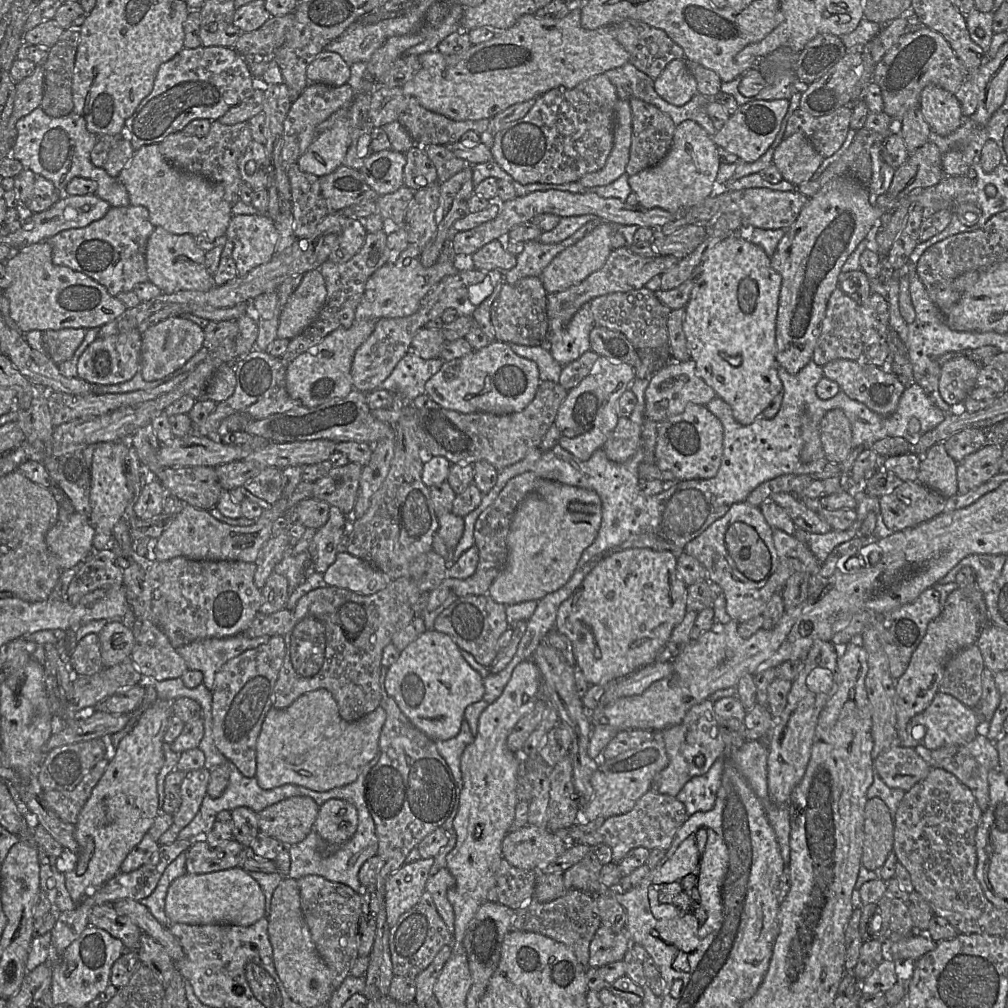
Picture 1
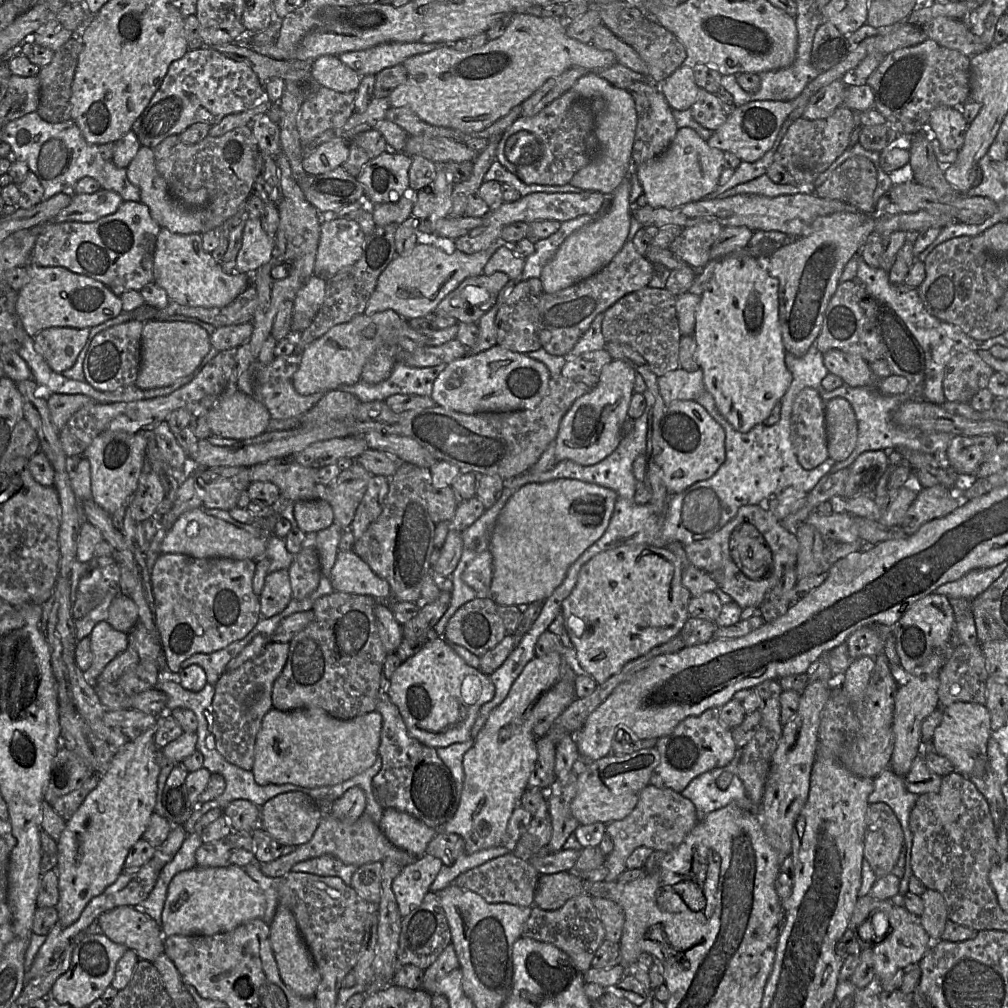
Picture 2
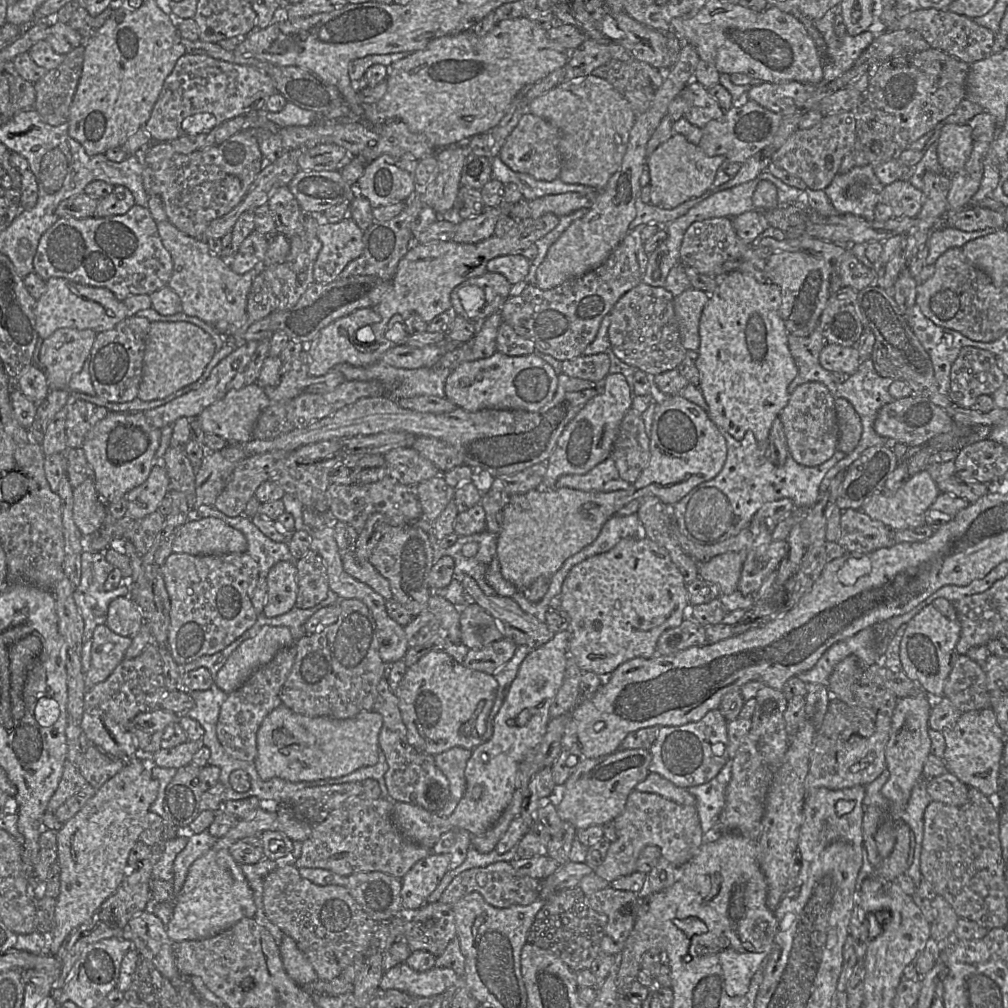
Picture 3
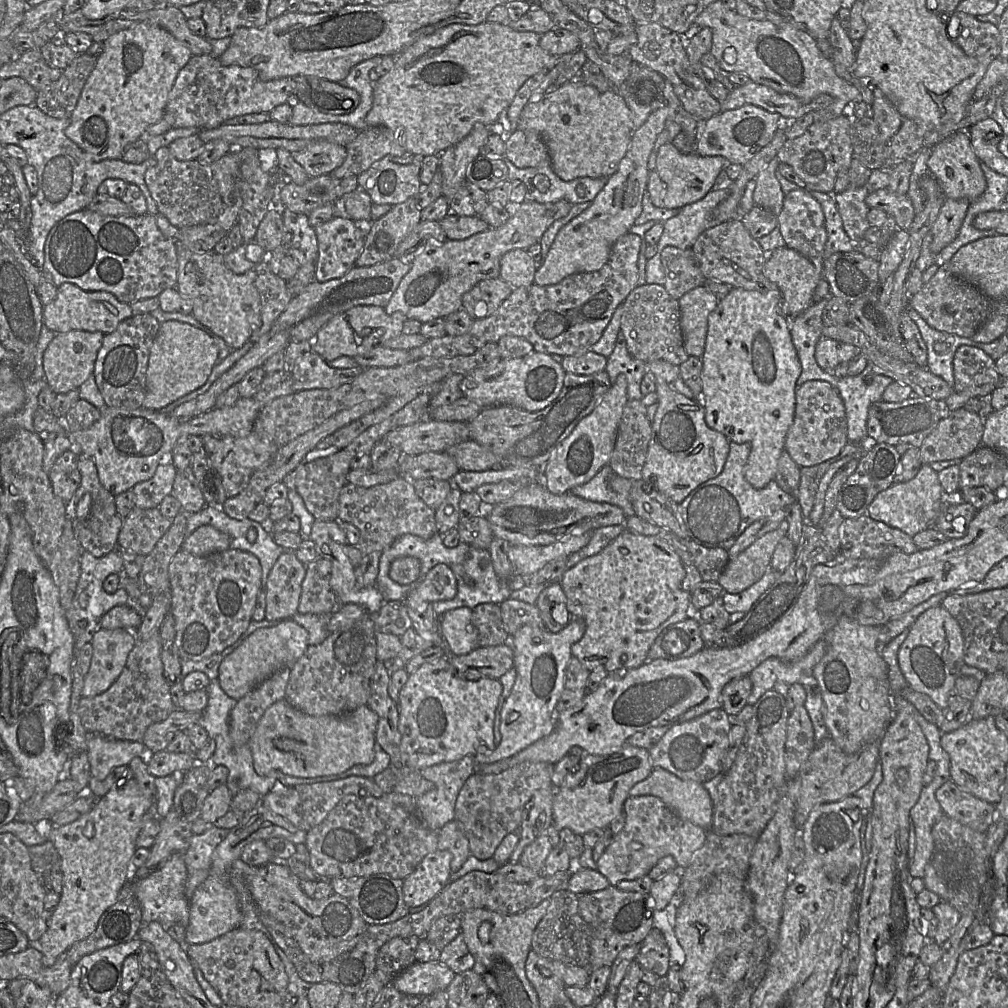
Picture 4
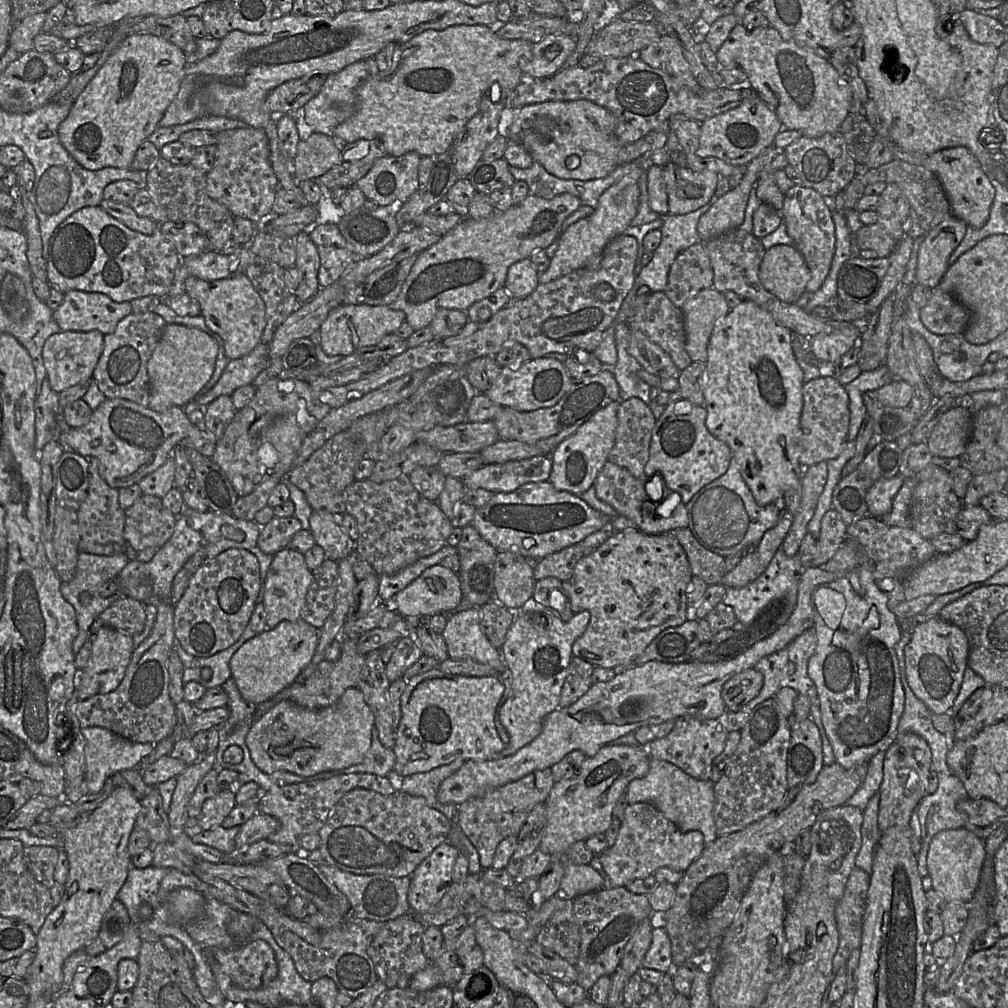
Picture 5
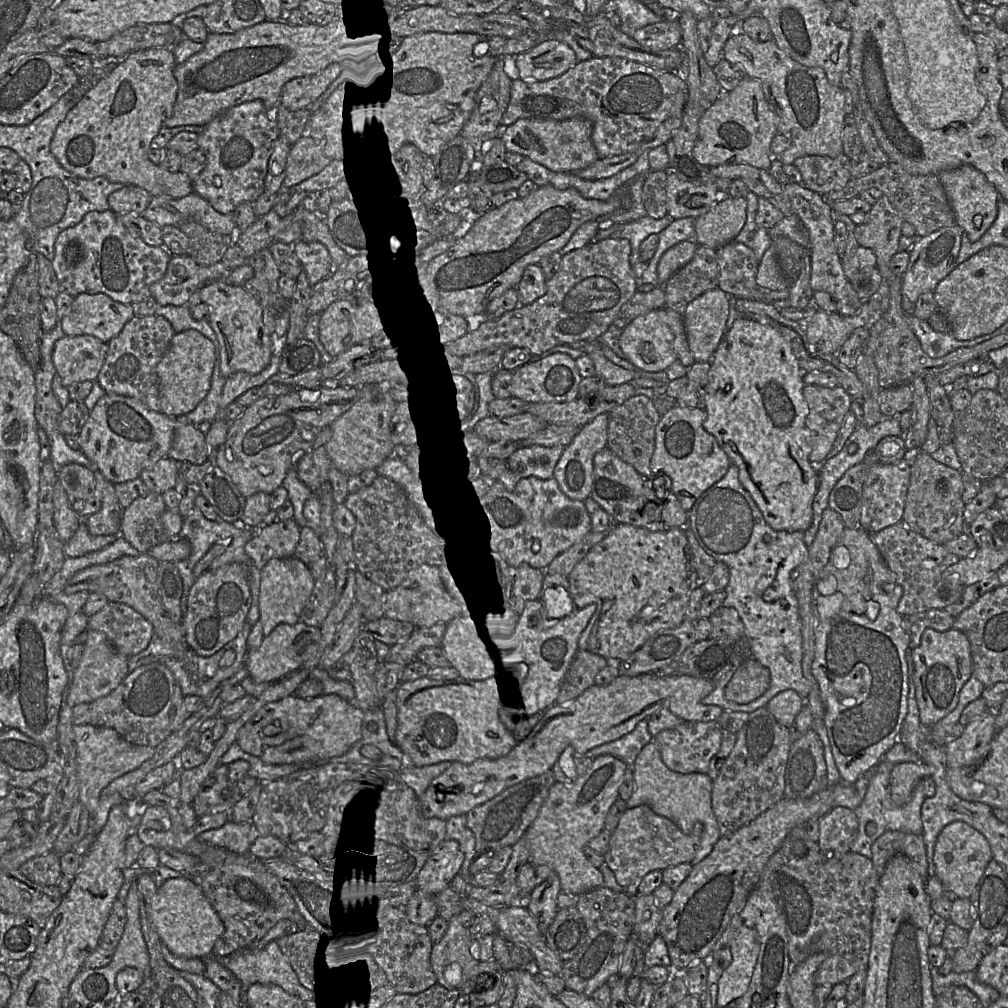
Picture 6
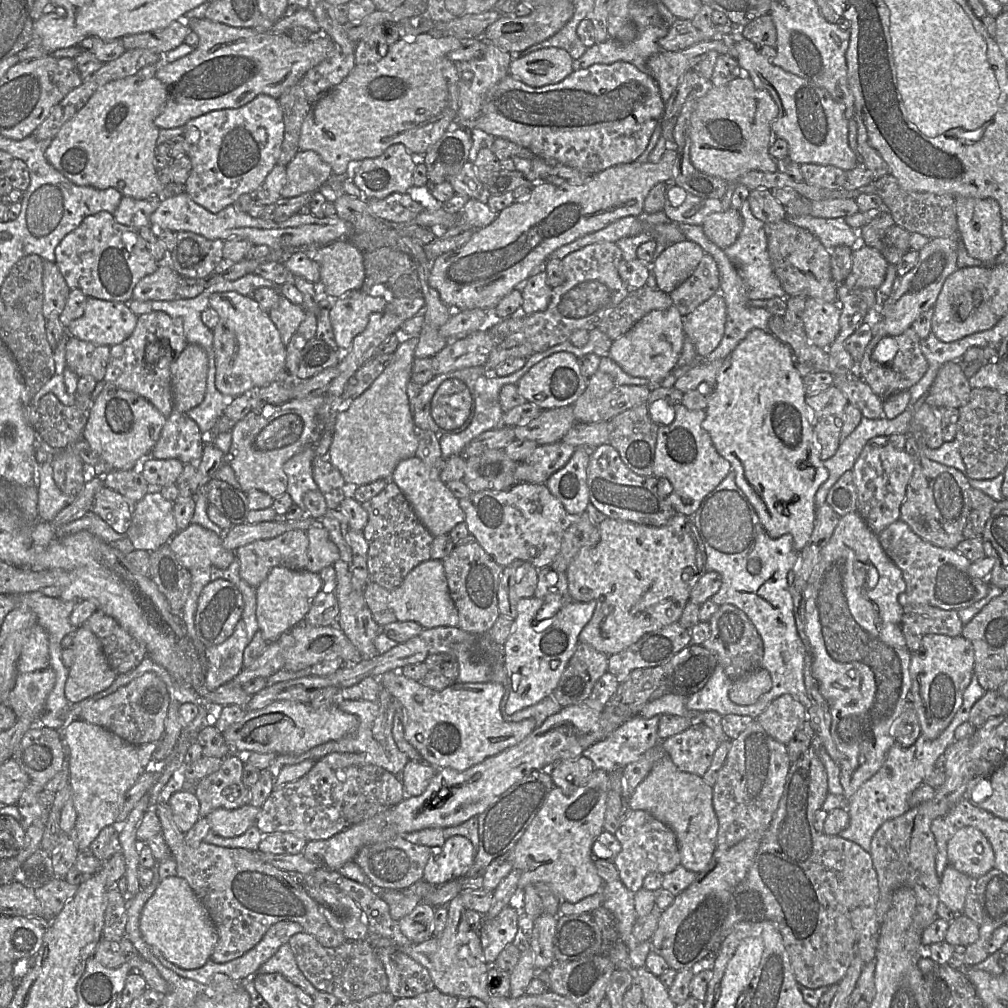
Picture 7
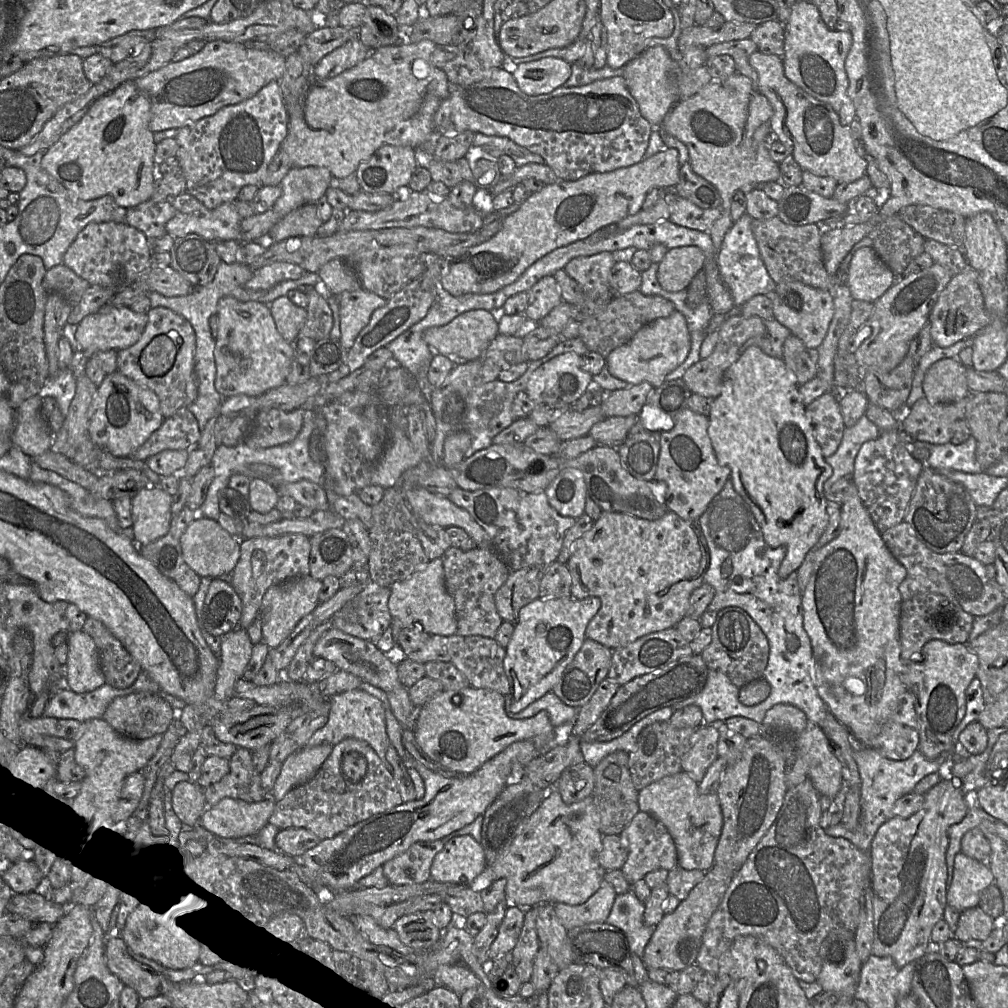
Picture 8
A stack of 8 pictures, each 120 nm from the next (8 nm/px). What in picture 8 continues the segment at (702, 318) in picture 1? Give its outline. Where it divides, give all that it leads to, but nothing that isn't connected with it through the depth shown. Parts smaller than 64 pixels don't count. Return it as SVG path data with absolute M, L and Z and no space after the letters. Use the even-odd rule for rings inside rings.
M749 346L725 370L721 391L713 400L708 420L708 437L717 461L730 469L734 489L750 507L766 544L771 548L784 546L787 549L778 570L779 577L785 579L797 571L827 527L828 501L823 492L823 485L833 474L833 469L825 461L806 416L806 406L799 394L799 384L782 358L768 356L758 346Z

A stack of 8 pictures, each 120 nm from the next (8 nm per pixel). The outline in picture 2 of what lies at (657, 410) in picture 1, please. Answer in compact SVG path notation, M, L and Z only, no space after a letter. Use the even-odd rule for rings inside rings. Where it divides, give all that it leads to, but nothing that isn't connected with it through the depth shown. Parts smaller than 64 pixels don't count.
M679 367L658 377L657 383L665 405L681 400L696 401L706 391L701 368L689 372Z

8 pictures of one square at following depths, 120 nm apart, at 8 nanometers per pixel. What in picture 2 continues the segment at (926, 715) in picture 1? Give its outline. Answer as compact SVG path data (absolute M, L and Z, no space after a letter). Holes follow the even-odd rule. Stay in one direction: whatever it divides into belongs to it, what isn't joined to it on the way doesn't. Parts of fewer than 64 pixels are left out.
M965 702L942 708L942 721L932 737L936 753L950 760L955 772L964 777L982 776L987 768L987 744L992 735L989 710L985 705Z

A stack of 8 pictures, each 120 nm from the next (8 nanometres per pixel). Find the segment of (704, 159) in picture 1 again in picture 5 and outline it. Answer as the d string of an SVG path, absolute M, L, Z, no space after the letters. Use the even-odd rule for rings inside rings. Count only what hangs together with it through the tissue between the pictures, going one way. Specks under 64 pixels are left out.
M673 162L663 166L670 215L687 214L707 204L715 195L720 175L712 171L695 172Z

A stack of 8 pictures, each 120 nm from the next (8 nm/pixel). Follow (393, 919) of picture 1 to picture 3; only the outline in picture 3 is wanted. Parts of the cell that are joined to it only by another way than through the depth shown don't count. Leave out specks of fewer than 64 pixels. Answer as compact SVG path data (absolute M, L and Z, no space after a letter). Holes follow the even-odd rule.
M430 853L417 861L402 877L401 902L404 911L418 911L449 871L450 856Z

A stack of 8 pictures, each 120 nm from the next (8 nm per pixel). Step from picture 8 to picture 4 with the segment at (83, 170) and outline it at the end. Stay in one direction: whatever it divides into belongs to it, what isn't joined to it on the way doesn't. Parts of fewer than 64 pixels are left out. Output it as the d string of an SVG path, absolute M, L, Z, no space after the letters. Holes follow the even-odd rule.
M141 23L110 36L81 91L66 137L93 161L120 159L129 144L163 118L177 75L192 56L168 31L151 24Z

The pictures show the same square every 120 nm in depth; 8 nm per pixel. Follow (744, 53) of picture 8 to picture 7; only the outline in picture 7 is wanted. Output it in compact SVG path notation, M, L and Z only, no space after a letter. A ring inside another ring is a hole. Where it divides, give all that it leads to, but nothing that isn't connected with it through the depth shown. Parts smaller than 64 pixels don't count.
M722 36L721 39L700 42L682 51L661 51L652 55L647 60L646 66L649 75L660 89L663 101L666 103L669 100L680 77L685 72L693 70L710 51L734 57L735 39L737 37Z

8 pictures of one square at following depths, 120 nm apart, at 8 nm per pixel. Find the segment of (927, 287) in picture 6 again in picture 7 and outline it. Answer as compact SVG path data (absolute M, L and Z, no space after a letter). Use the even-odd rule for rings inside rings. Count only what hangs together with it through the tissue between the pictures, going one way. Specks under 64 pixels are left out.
M936 237L919 250L916 265L896 279L888 299L872 315L872 337L899 336L925 311L932 309L946 278L957 268L958 240Z

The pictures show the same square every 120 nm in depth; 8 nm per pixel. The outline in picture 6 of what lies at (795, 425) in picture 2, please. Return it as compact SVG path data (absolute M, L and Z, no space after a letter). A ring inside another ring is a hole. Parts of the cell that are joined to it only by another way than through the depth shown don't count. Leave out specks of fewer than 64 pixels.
M804 385L803 396L808 406L805 425L810 433L809 461L812 465L823 463L851 409L853 398L840 386Z

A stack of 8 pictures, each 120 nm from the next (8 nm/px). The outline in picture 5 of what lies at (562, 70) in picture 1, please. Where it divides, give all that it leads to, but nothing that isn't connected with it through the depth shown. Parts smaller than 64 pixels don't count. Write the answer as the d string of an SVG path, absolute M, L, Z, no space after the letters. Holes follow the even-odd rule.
M454 25L444 30L425 30L406 43L397 45L392 63L386 71L380 71L375 76L369 76L358 86L356 90L356 110L347 120L335 128L333 139L338 144L341 151L343 146L347 143L352 143L361 139L378 139L383 142L386 153L389 156L401 156L410 151L417 152L422 157L442 154L448 151L456 136L462 131L467 122L476 115L482 97L487 93L493 83L498 83L500 85L500 101L506 100L506 106L509 106L509 97L517 85L524 79L524 74L519 66L519 60L521 57L525 57L528 61L532 59L532 45L531 42L523 39L502 39L496 35L495 27L486 25Z

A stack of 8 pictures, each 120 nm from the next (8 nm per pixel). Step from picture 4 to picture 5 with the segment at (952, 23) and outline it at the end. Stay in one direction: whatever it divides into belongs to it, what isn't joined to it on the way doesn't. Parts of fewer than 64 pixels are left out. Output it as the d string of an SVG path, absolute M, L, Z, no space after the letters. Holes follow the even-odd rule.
M968 9L961 11L959 14L952 14L951 19L954 18L962 22L974 42L994 45L999 48L1005 40L1003 25L997 18Z

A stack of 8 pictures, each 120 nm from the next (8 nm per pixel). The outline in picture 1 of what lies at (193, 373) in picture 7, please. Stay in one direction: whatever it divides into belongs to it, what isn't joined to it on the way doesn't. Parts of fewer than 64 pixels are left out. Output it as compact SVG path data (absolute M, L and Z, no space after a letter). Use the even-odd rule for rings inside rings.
M182 316L169 317L142 333L140 371L147 382L160 380L183 367L203 346L204 331Z

